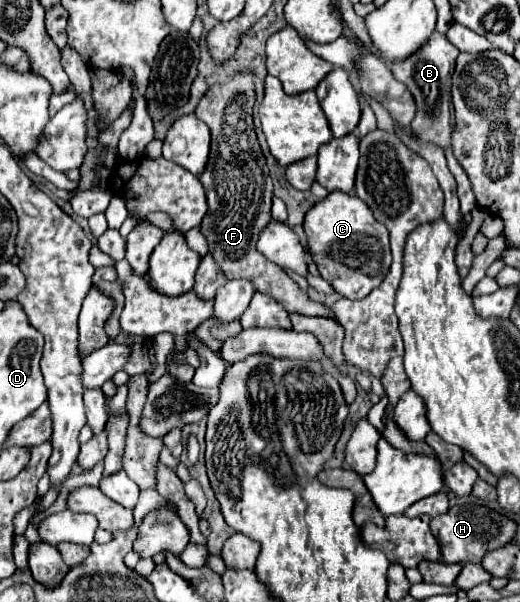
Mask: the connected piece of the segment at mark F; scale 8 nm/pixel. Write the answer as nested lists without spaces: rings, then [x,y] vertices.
[[[239,73],[229,83],[215,85],[195,109],[195,115],[201,121],[205,121],[207,127],[211,129],[209,163],[205,171],[199,175],[209,203],[207,213],[213,215],[201,221],[201,233],[209,243],[209,255],[213,255],[215,263],[229,281],[231,279],[251,281],[257,293],[269,295],[271,299],[279,301],[285,307],[285,311],[299,315],[333,317],[329,307],[313,303],[307,295],[303,295],[299,285],[291,281],[291,277],[285,271],[281,271],[281,267],[269,263],[255,247],[261,231],[271,221],[273,183],[253,129],[253,103],[255,103],[253,75]]]

